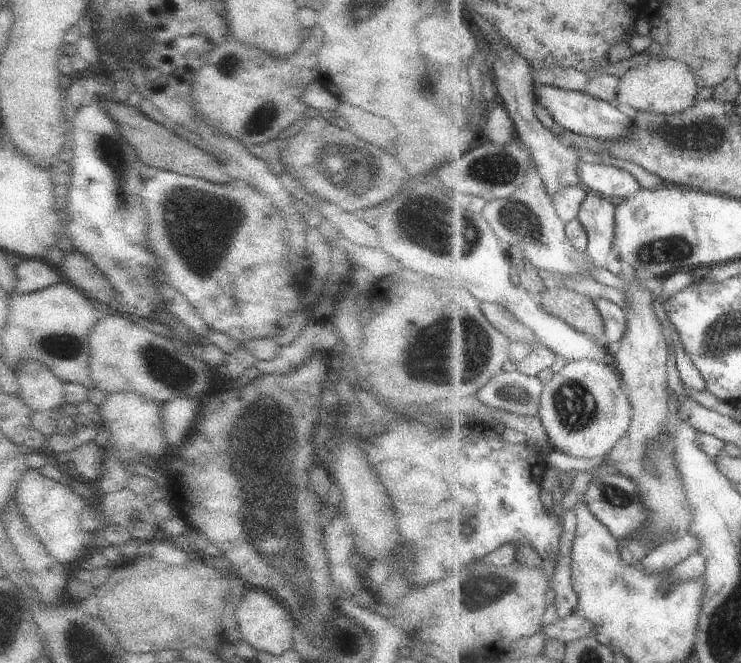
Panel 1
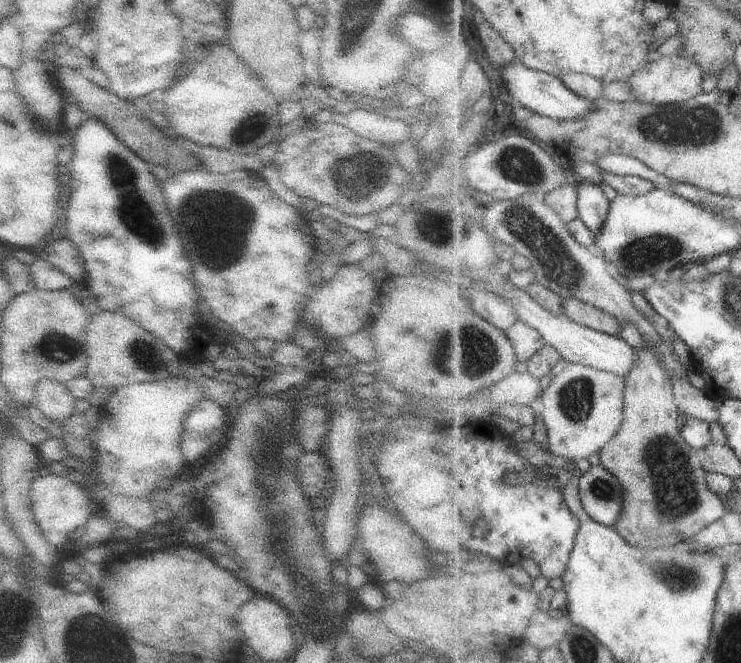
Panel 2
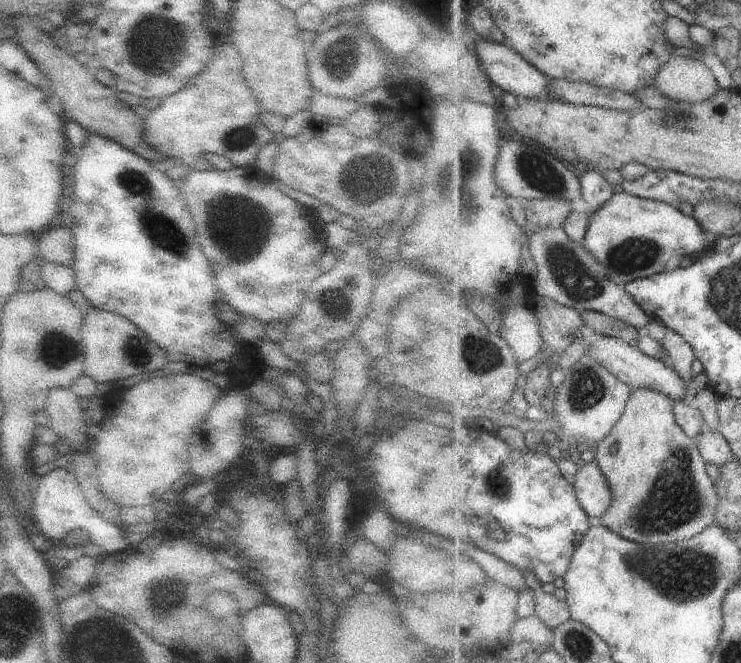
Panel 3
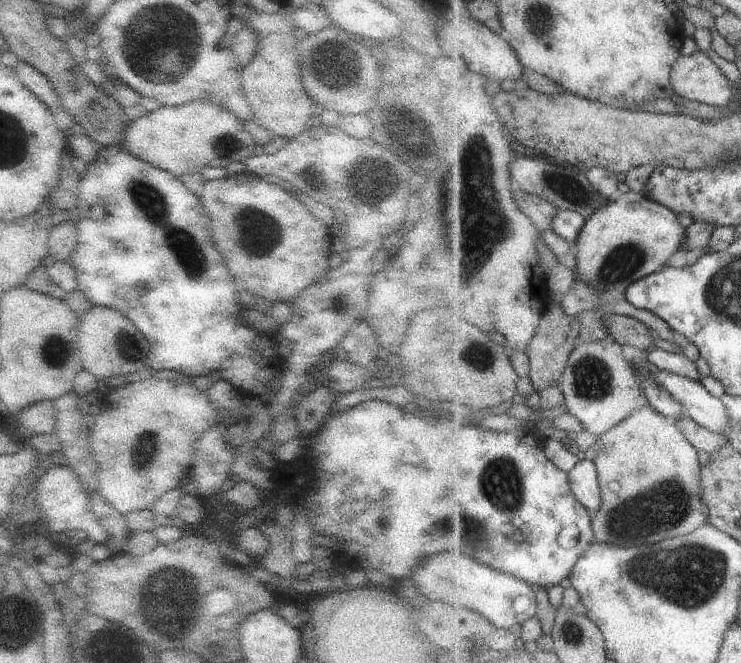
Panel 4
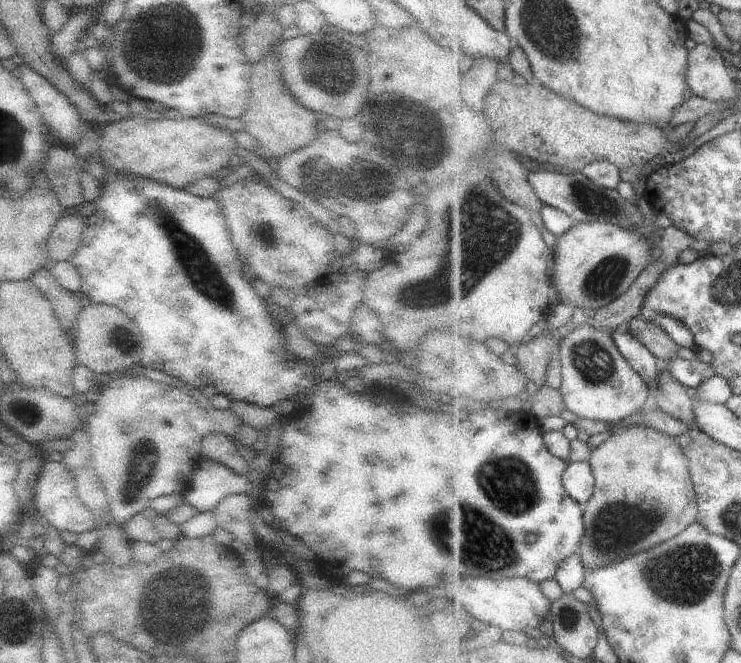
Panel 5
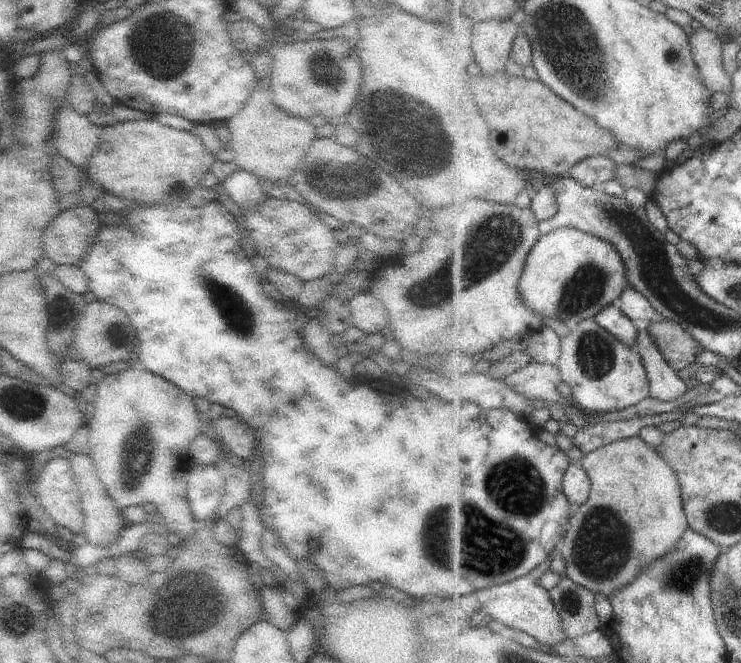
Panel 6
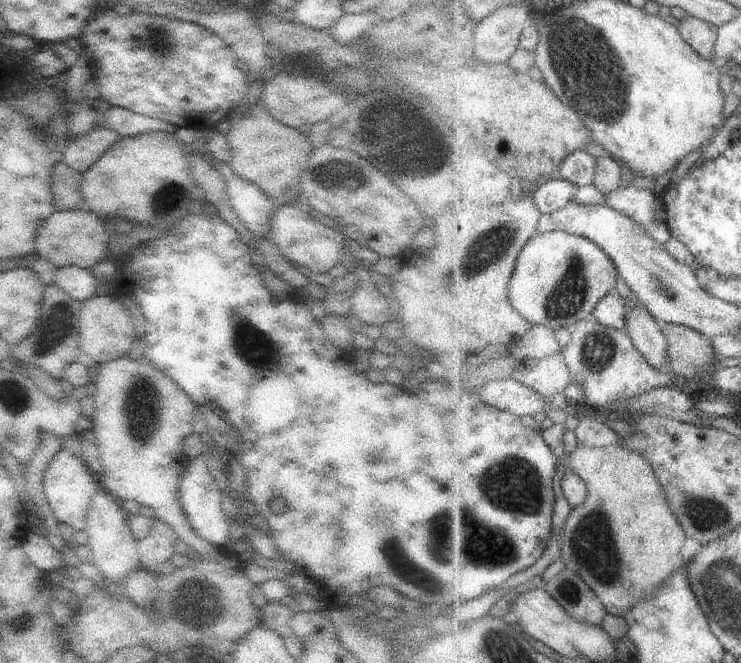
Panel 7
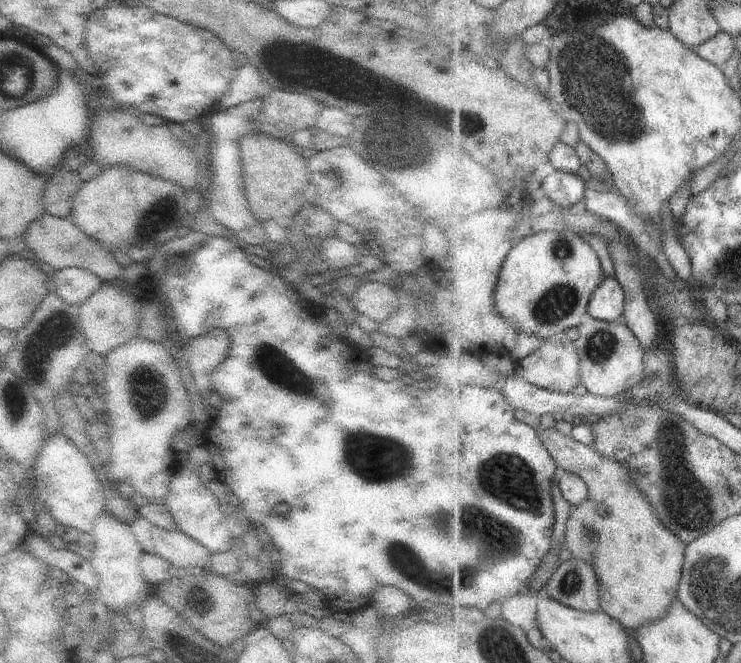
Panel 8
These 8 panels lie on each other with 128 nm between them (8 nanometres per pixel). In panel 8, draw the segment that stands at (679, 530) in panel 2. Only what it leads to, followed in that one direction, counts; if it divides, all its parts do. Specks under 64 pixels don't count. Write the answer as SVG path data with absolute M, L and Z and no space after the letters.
M539 427L537 434L559 470L577 474L588 484L589 499L573 510L564 548L575 560L593 566L600 583L603 611L623 627L634 630L664 618L679 595L688 543L673 530L667 530L653 502L637 484L637 474L625 462L576 442L554 427Z

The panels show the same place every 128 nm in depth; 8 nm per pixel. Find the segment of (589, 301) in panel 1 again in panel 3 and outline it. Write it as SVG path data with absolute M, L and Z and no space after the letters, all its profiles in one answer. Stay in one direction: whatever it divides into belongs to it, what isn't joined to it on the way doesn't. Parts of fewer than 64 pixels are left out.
M585 311L581 314L585 319L587 329L624 340L632 345L636 345L643 334L637 327L603 313Z

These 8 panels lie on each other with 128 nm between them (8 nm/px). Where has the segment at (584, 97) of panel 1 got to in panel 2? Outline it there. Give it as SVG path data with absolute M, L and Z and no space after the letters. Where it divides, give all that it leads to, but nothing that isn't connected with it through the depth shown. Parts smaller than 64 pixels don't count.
M515 60L512 63L507 63L505 68L498 71L502 73L503 82L513 96L514 103L521 104L531 112L563 120L584 117L584 114L588 113L594 105L589 99L579 96L576 91L572 91L562 78L529 68L521 61Z

